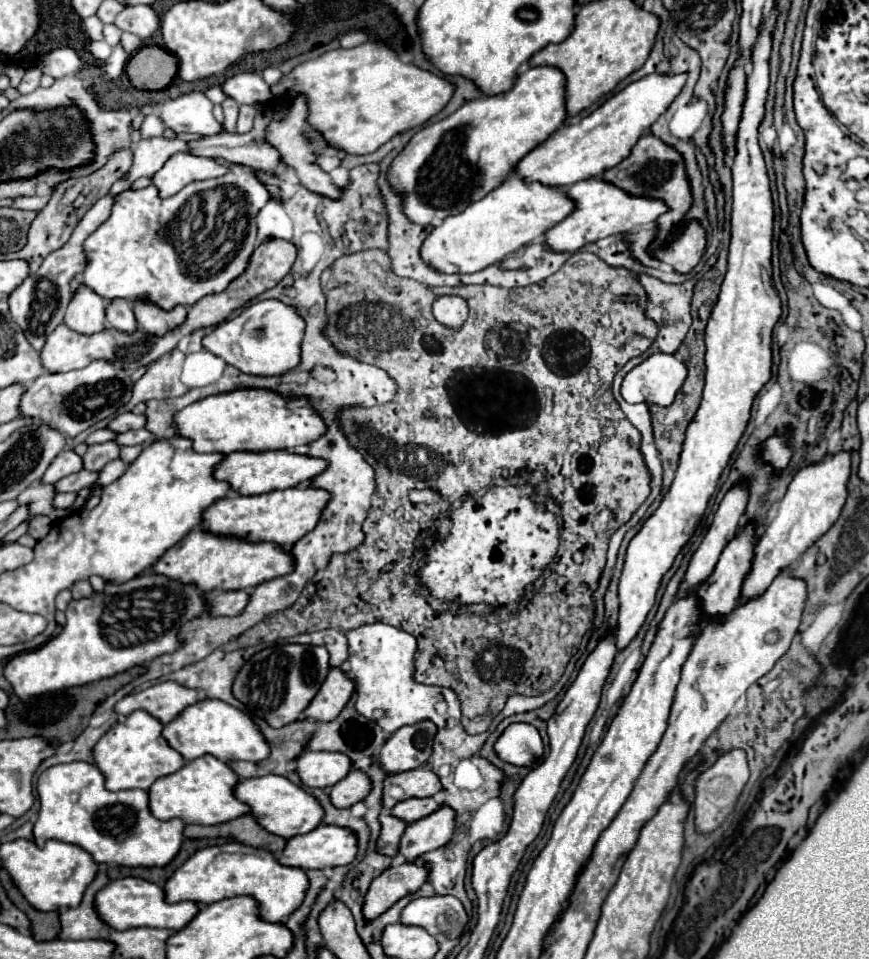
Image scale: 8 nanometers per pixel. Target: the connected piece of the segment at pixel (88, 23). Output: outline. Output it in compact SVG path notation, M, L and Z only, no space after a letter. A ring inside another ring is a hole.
M96 15L82 19L82 24L85 26L85 32L89 34L89 38L103 40L103 22Z

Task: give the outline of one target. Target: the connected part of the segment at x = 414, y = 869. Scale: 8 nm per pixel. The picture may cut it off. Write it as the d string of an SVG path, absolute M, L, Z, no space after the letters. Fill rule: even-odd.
M405 862L397 868L387 868L381 876L377 876L371 882L365 894L363 918L367 922L373 922L377 916L389 910L397 900L417 892L423 886L423 882L427 882L425 866Z

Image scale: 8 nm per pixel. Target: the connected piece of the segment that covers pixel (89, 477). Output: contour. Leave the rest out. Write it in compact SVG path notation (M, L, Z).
M79 470L79 472L75 472L75 474L69 474L69 476L61 478L61 480L57 480L57 482L53 484L53 488L55 488L55 492L77 492L77 490L93 484L93 482L97 480L97 476L99 476L97 472Z

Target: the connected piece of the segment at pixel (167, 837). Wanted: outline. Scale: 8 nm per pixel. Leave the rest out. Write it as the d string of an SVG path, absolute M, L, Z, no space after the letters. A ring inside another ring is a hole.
M71 762L47 768L37 780L37 794L39 794L39 820L33 828L33 842L43 846L45 840L61 840L67 844L81 846L85 852L93 856L97 864L119 864L119 866L165 866L169 864L181 848L183 842L183 828L185 824L179 818L171 818L167 822L157 820L149 812L149 800L145 790L119 790L109 792L105 790L105 778L95 764L85 762Z

